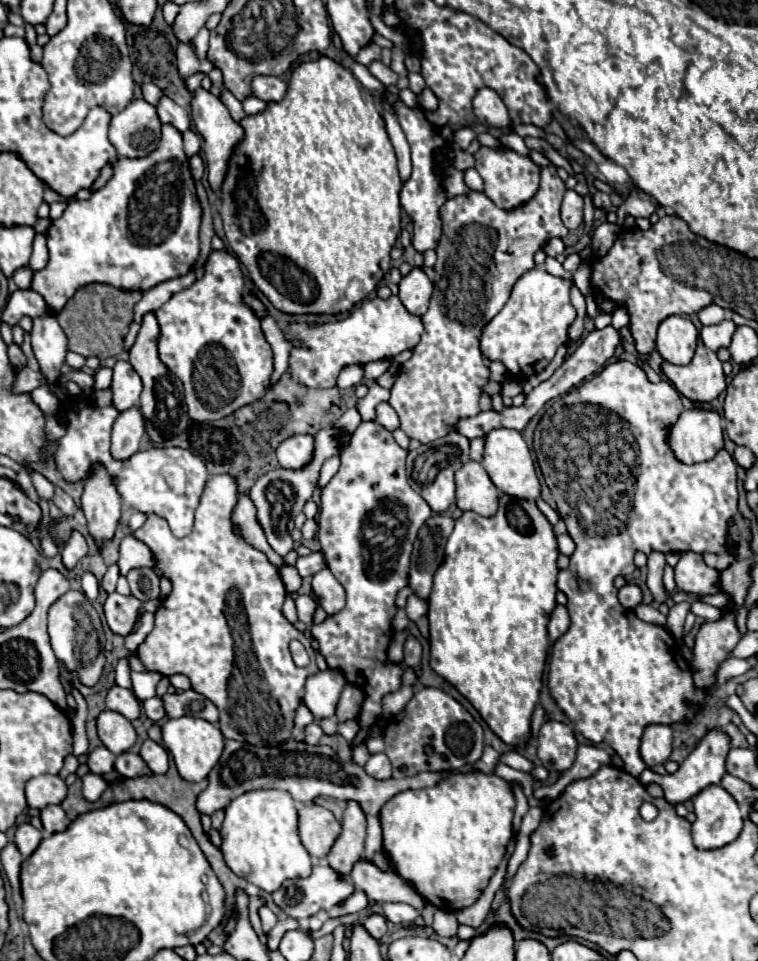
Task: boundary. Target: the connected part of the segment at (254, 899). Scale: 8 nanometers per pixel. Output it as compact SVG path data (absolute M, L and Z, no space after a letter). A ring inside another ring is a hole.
M249 896L249 918L251 918L251 924L253 924L259 940L265 944L267 938L265 938L265 934L263 934L263 930L261 930L261 920L259 920L259 914L257 914L257 910L259 910L261 906L263 906L263 900L261 900L259 896Z

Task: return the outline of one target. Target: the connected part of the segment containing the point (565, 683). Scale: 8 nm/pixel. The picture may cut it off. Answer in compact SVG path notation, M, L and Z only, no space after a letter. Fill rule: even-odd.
M699 342L693 360L687 366L675 366L663 360L661 372L675 388L665 380L661 380L659 384L651 384L647 380L647 374L637 364L626 360L605 366L591 380L583 382L579 388L573 388L569 394L549 404L533 439L534 446L547 442L557 444L557 440L563 440L565 450L559 450L559 458L575 462L575 476L569 476L571 482L565 484L569 486L567 490L561 488L559 480L555 478L557 468L551 468L549 462L543 468L545 482L551 488L557 508L565 508L561 510L561 516L567 522L569 536L577 544L571 556L571 564L565 570L559 570L557 580L557 588L567 596L571 626L559 640L555 640L551 648L549 690L557 706L573 720L575 730L581 732L593 744L609 744L623 760L623 770L627 770L635 778L647 768L639 754L639 742L645 726L651 722L673 724L683 720L689 712L689 702L695 694L695 688L691 680L691 670L675 638L663 626L659 626L657 630L655 624L647 624L639 620L631 610L625 610L617 600L617 588L613 586L613 578L627 576L635 570L633 556L637 550L645 554L653 550L659 550L663 554L681 554L687 550L697 554L707 550L715 554L725 554L727 522L739 512L737 464L733 462L727 450L717 452L717 456L709 462L689 466L673 456L667 442L669 424L675 424L675 420L683 412L679 394L683 394L691 402L713 402L725 390L727 378L721 370L721 360L713 350Z

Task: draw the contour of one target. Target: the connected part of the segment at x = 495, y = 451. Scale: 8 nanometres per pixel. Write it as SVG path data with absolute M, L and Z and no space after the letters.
M497 428L485 436L483 468L487 470L489 478L503 494L509 494L509 496L515 496L521 500L531 500L531 502L537 500L541 494L541 484L539 484L539 478L535 474L535 464L533 464L531 452L517 430Z

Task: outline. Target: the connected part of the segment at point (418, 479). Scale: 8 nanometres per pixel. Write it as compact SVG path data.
M451 432L435 442L423 444L417 450L411 450L407 456L409 482L415 492L419 492L433 512L445 512L455 502L455 472L469 460L469 438L459 432Z

